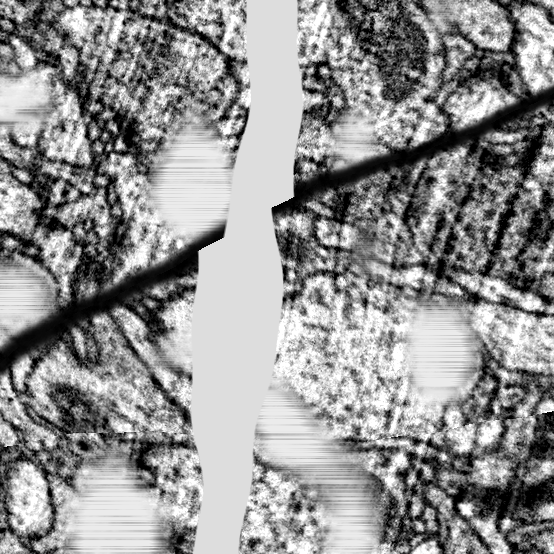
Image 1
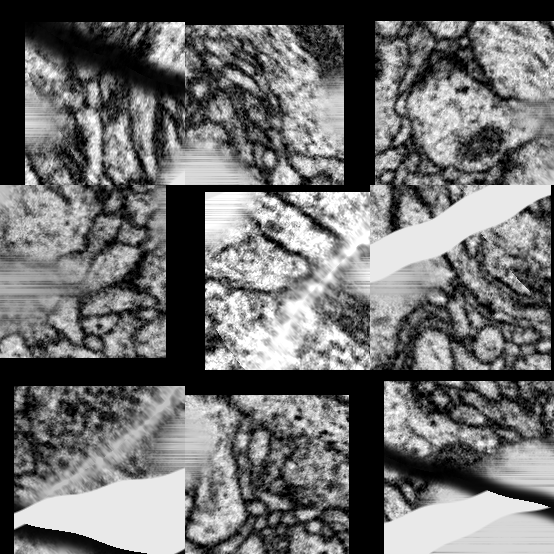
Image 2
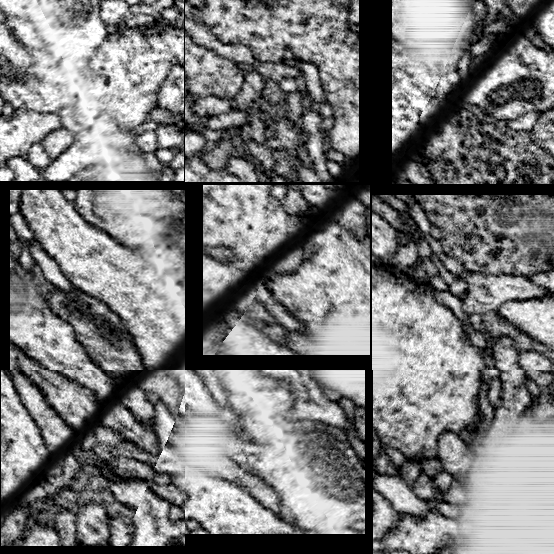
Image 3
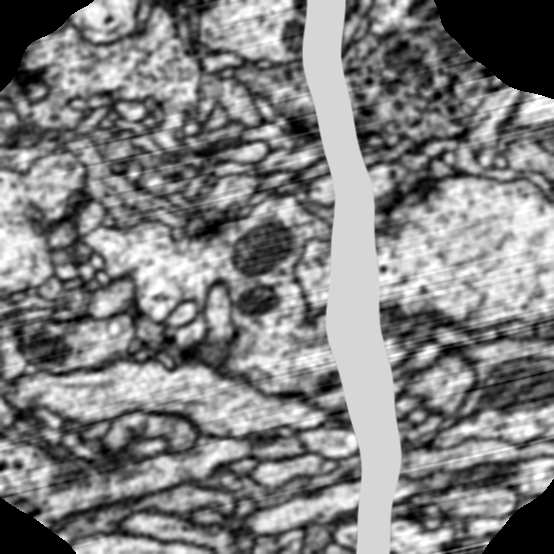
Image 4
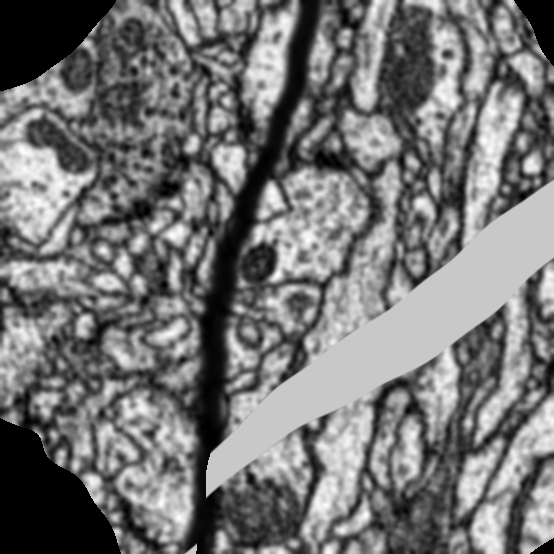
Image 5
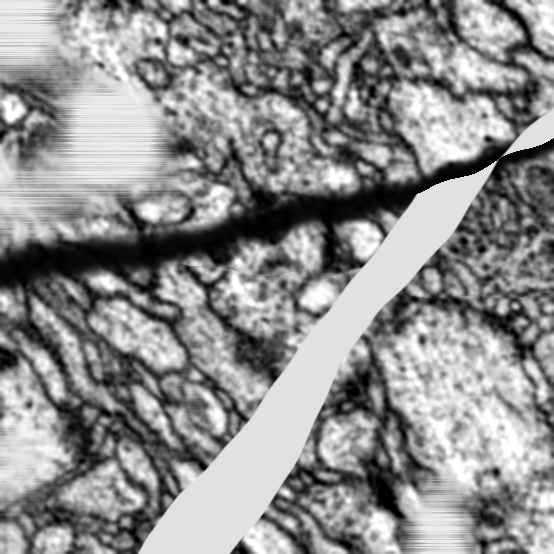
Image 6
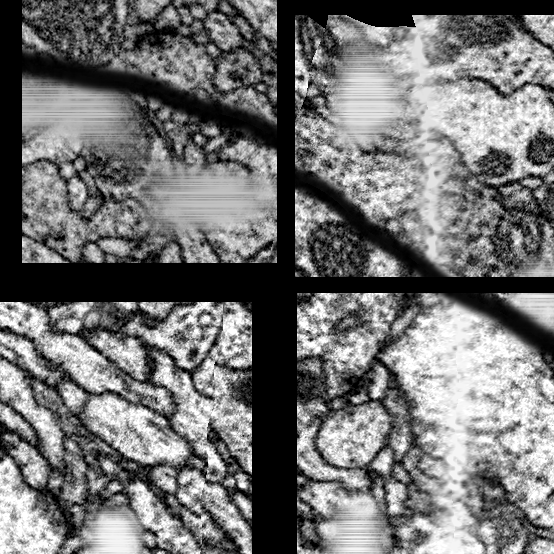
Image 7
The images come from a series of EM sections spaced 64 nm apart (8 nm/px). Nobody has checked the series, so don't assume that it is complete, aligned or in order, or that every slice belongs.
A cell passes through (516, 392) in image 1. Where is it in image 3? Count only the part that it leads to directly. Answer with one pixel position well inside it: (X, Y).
(535, 364)

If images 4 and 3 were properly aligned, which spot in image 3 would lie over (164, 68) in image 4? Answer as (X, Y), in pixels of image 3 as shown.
(406, 96)

